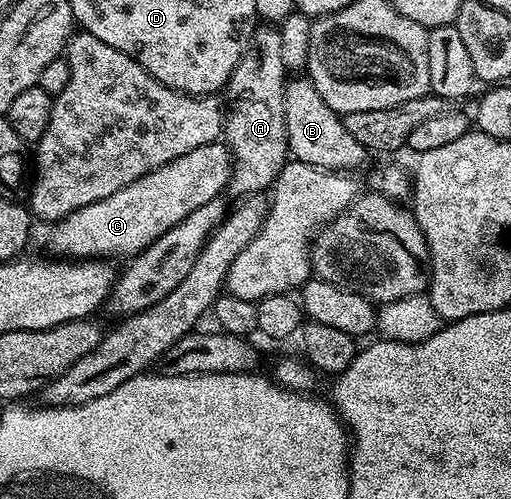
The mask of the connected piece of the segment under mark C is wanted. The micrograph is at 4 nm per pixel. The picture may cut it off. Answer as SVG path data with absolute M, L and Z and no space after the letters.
M226 144L202 145L181 159L170 161L157 171L121 187L89 207L73 211L51 229L52 254L63 259L130 259L142 249L148 249L165 231L185 219L197 207L220 196L231 184L231 150Z

